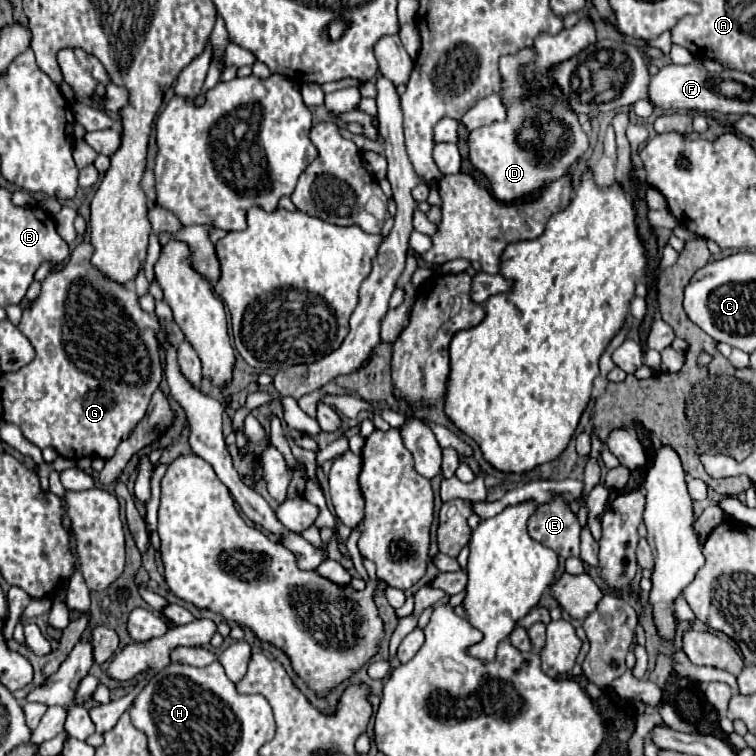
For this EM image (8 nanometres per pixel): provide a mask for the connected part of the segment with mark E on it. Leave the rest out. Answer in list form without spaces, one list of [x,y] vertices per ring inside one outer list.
[[[553,498],[553,502],[541,504],[529,518],[529,536],[543,546],[549,546],[559,556],[579,556],[581,524],[577,514],[571,512],[565,498]]]

